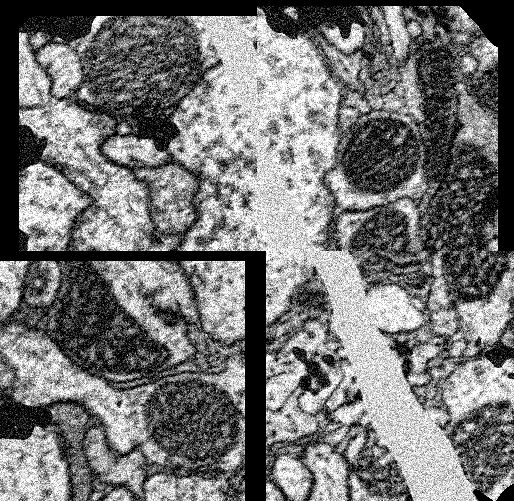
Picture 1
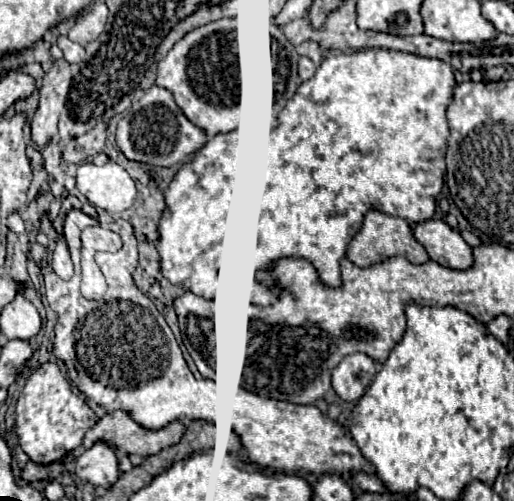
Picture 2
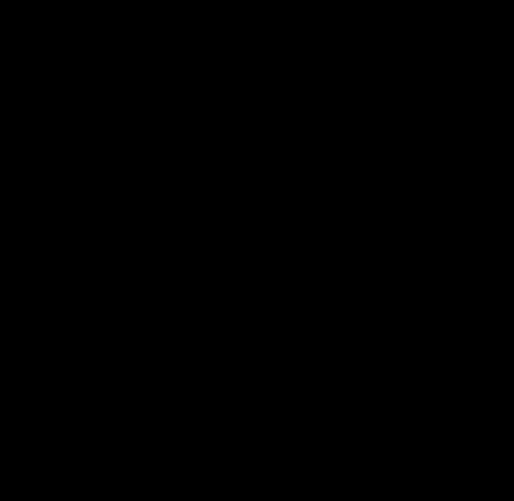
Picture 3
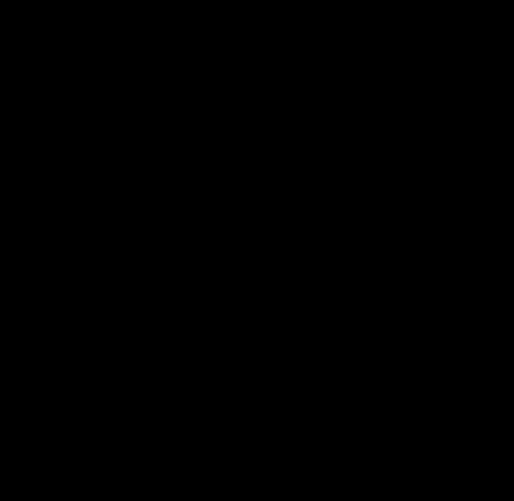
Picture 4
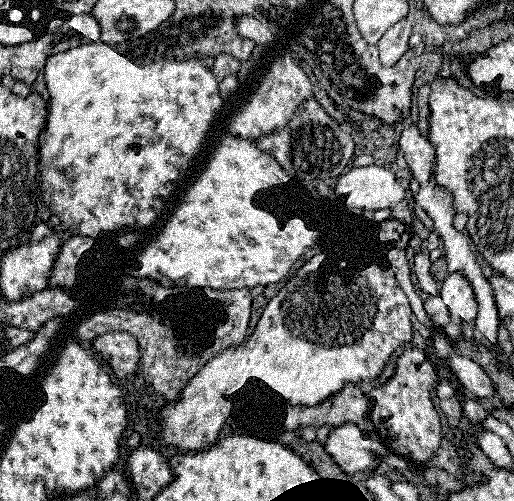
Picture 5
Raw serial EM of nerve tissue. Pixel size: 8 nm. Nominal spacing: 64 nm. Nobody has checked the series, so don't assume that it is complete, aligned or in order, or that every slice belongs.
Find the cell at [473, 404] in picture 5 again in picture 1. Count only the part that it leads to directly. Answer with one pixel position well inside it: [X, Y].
[270, 499]

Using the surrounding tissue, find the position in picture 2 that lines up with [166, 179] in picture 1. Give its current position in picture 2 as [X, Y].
[394, 236]

